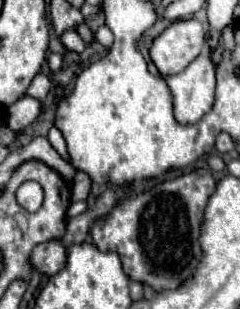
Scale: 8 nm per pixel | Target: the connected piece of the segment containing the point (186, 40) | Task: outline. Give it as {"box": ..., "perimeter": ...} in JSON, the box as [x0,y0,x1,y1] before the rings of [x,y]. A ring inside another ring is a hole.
{"box":[150,19,204,75],"perimeter":[[[180,19],[152,41],[150,59],[162,75],[174,75],[184,71],[200,55],[204,43],[204,25],[196,19]]]}

